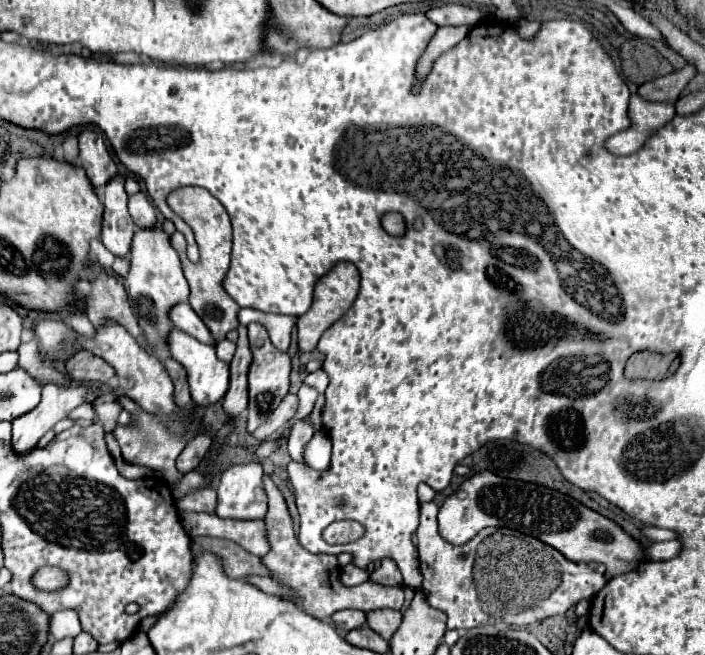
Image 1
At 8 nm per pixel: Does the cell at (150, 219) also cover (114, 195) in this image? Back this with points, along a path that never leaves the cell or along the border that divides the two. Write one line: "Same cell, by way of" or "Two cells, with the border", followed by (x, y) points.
Two cells, with the border (129, 196), (127, 206), (130, 215), (134, 220), (134, 223), (137, 225), (137, 228)

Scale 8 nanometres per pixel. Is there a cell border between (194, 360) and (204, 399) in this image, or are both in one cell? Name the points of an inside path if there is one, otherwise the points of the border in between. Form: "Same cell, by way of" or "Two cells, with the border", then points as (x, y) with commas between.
Same cell, by way of (206, 376), (201, 387), (199, 393)

